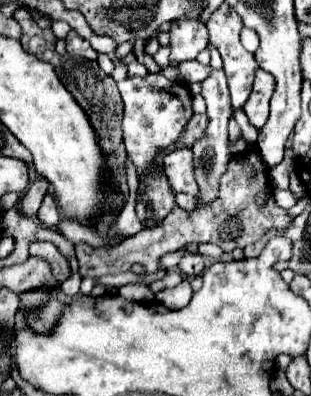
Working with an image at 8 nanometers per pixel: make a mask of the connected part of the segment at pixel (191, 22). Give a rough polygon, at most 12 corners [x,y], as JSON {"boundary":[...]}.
{"boundary":[[200,18],[170,28],[170,60],[194,60],[208,46]]}

